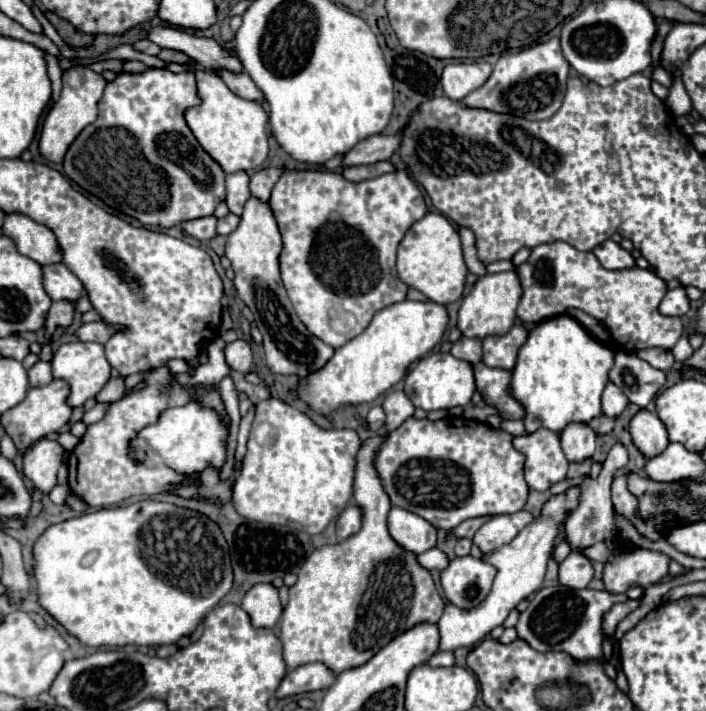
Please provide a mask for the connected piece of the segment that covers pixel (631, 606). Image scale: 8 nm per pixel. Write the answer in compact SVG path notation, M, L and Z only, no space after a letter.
M629 598L627 602L619 602L619 604L615 604L615 606L605 614L605 618L603 618L603 632L613 636L617 622L623 620L623 618L625 618L629 612L633 612L635 608L639 608L641 602L643 602L643 598L637 598L637 600L631 600L631 598Z

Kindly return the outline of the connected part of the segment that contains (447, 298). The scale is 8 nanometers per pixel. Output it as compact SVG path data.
M427 212L419 222L409 228L405 238L401 240L397 252L397 272L407 286L421 290L433 302L443 306L457 302L463 296L469 270L463 260L461 240L455 226L443 214Z

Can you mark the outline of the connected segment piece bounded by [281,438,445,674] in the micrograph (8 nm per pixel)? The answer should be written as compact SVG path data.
M371 438L361 444L357 454L355 468L355 486L353 498L359 508L363 508L363 526L357 534L349 536L345 542L335 546L317 548L299 570L297 584L289 588L289 604L285 606L281 618L281 642L283 642L283 660L289 670L309 664L323 662L335 674L341 674L347 668L355 668L373 658L379 648L389 644L401 632L413 628L419 622L437 622L443 614L443 600L437 594L429 570L417 564L415 554L403 550L387 532L387 514L391 508L389 496L385 494L381 480L373 468L375 454L383 438Z

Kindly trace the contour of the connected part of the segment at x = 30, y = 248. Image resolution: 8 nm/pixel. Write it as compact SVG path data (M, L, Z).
M7 214L3 234L15 240L15 246L23 256L41 266L63 262L63 252L59 250L59 242L55 242L55 234L23 214Z

